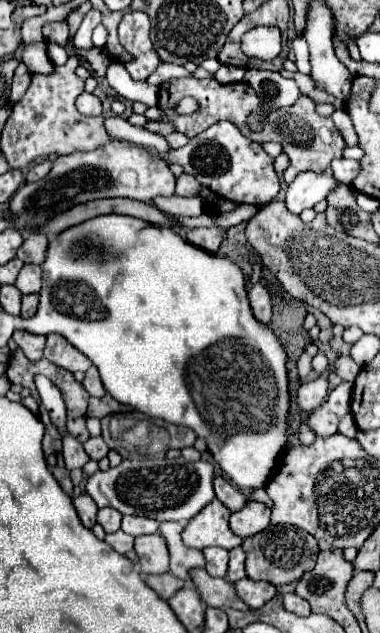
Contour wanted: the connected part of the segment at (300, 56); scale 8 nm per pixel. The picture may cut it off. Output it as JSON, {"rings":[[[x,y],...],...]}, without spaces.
{"rings":[[[302,34],[296,35],[292,40],[292,49],[295,54],[295,64],[299,72],[310,75],[309,49]]]}

